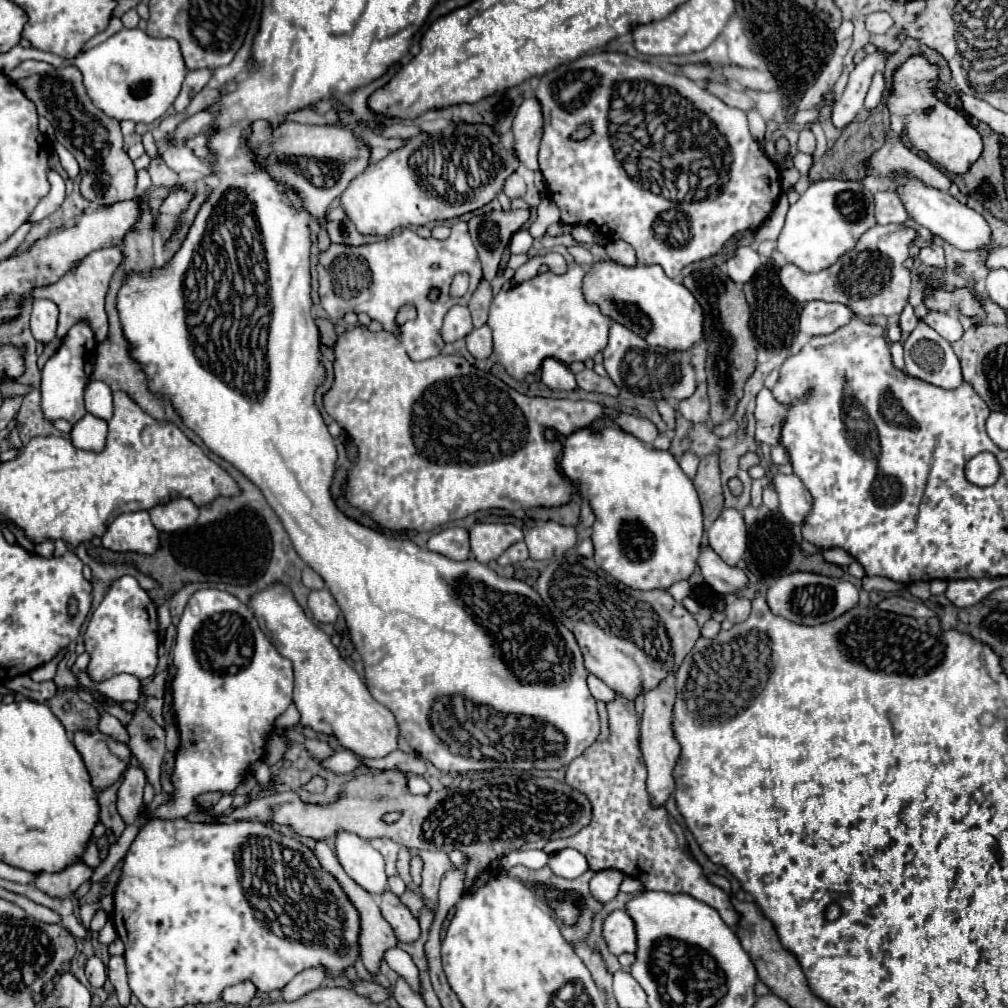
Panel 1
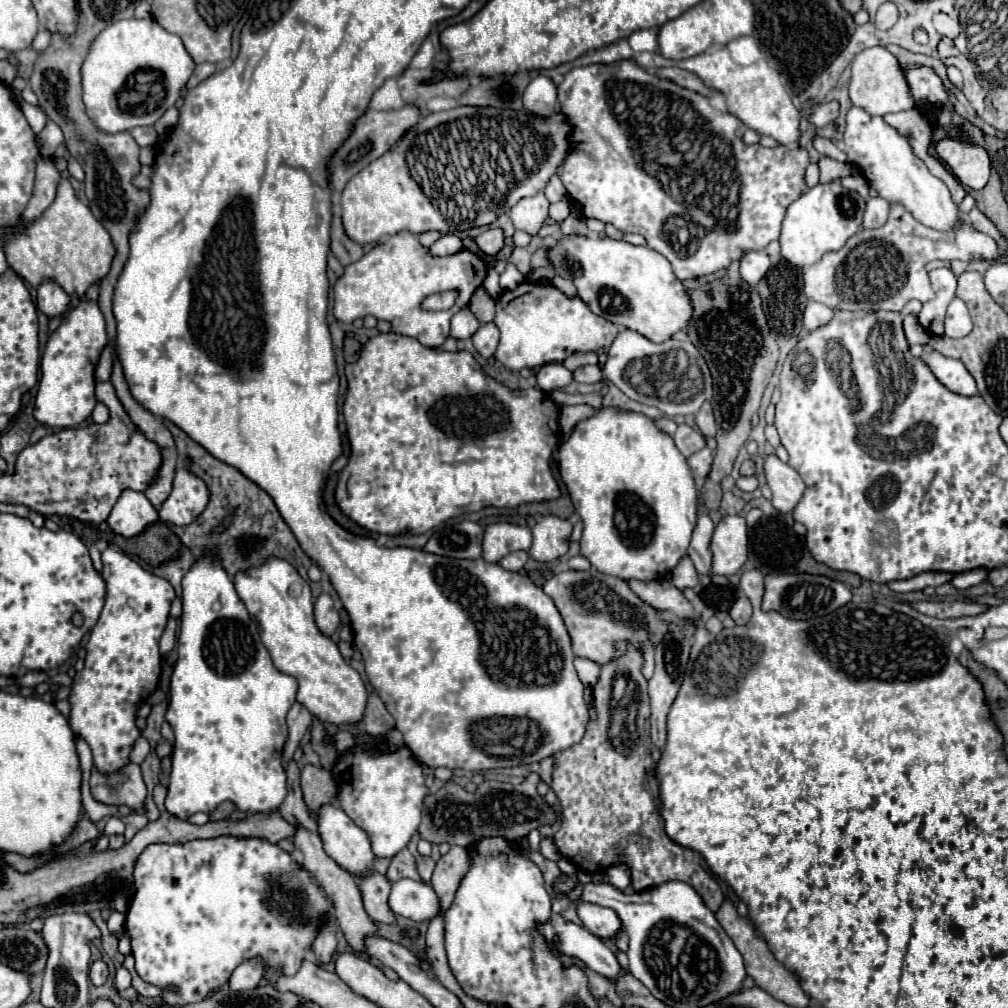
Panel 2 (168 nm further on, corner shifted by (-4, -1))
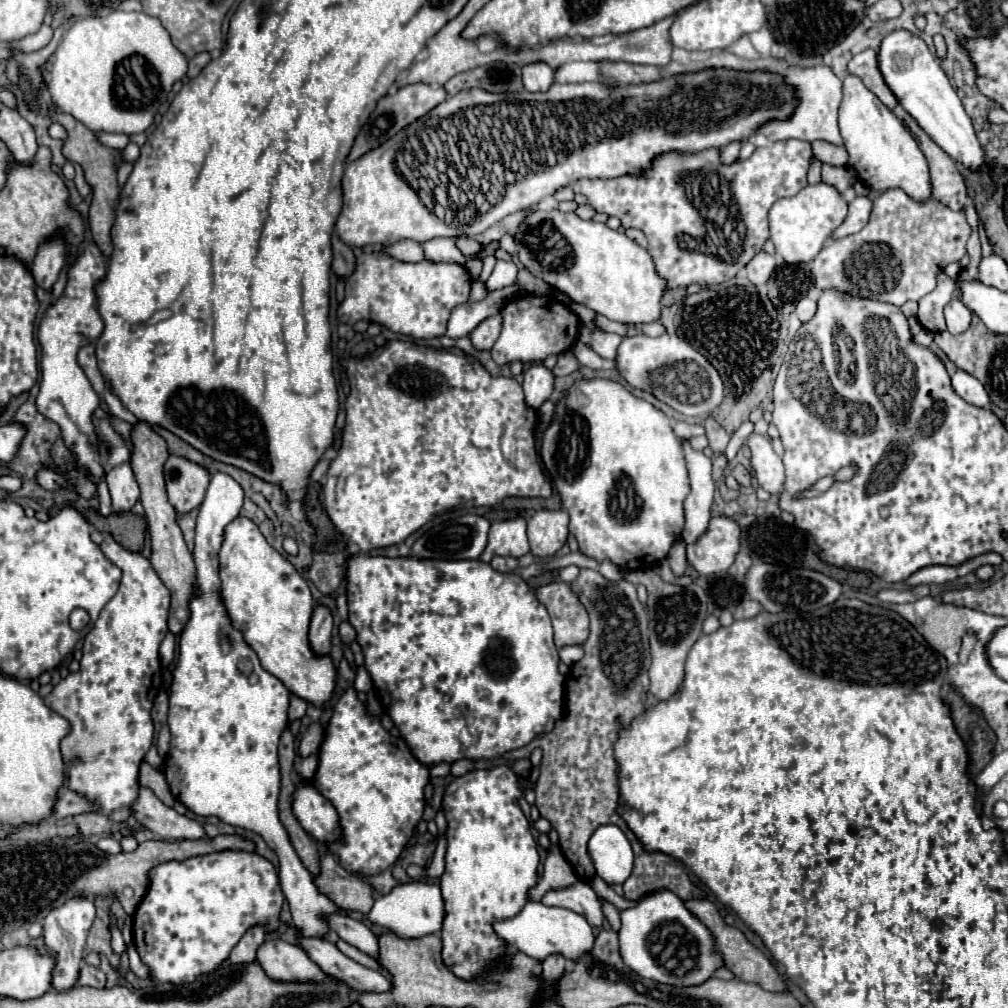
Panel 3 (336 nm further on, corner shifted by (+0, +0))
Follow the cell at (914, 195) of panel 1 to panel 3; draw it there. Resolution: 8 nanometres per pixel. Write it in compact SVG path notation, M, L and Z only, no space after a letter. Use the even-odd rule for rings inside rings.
M846 76L842 94L840 132L850 156L848 164L854 168L858 180L880 194L890 188L902 188L916 202L932 200L928 164L910 130L856 76Z

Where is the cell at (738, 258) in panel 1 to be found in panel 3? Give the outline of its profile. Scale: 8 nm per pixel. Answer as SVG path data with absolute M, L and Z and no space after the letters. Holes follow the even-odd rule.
M758 252L748 264L746 264L746 276L754 286L764 286L766 280L770 278L770 274L776 268L776 260L766 254L766 252Z

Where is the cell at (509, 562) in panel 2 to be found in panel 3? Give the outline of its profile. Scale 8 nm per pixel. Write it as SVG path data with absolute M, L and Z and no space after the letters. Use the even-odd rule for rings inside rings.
M494 556L494 560L490 562L490 566L498 572L512 572L518 566L518 558L514 556Z

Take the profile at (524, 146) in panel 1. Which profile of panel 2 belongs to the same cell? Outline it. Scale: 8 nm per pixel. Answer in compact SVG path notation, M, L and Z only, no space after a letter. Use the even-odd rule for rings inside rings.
M538 75L538 79L532 79L524 91L524 107L534 115L552 115L558 107L554 81L546 75Z

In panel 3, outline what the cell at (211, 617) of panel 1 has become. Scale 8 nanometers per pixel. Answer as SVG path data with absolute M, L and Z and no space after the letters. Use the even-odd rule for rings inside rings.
M216 472L210 478L210 486L206 490L206 498L198 512L198 524L196 524L196 538L194 538L194 566L196 566L196 578L192 586L192 596L188 602L190 618L180 634L178 642L178 664L176 664L176 682L172 672L172 684L170 684L170 708L168 708L168 726L170 726L170 752L166 756L166 782L174 794L176 800L180 800L188 810L192 810L198 816L218 816L222 822L240 826L252 832L258 832L266 844L276 852L280 860L280 886L282 892L290 904L292 912L292 924L304 938L322 938L330 932L330 924L326 916L330 914L344 914L334 900L330 900L326 894L322 894L312 878L312 874L304 868L302 860L294 852L288 832L278 820L278 794L280 794L280 764L278 764L278 742L286 728L286 714L288 714L288 702L290 692L288 688L270 672L266 672L260 666L260 660L256 652L246 644L244 634L234 628L226 606L222 602L220 592L220 562L218 552L224 542L224 528L238 518L238 512L242 508L244 492L240 484L230 478L228 474Z

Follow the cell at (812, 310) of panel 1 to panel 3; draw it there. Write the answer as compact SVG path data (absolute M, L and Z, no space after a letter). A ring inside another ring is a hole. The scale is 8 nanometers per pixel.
M804 298L798 302L796 306L796 316L802 320L802 322L810 322L816 314L816 300L812 298Z

